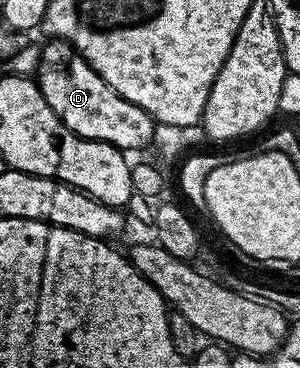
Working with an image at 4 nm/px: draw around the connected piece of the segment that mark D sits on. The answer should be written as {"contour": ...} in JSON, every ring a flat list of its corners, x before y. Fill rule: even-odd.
{"contour":[[50,39,47,42,47,45,42,45,40,49,41,57,38,60,36,80,48,107,52,107,55,115,77,137,82,137,85,141,103,141,123,151,142,149,146,144,150,145,154,141,156,122,148,111,136,107,136,103,128,103,128,99,124,99,116,90,108,87,108,83,100,79,100,75,76,52,73,45,61,39]]}

